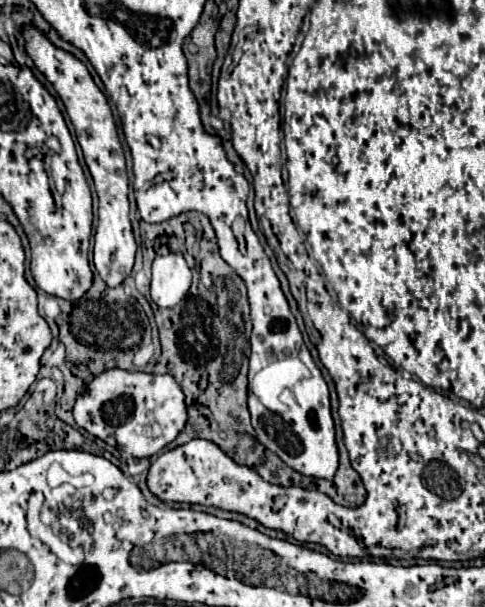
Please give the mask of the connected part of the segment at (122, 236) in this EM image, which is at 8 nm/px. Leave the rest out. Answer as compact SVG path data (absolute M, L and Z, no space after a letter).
M35 25L23 27L25 37L25 51L33 59L37 71L45 75L45 79L53 85L53 89L59 93L65 111L75 127L77 141L83 149L83 159L87 163L87 169L93 177L95 191L99 197L99 223L95 231L95 245L93 245L93 263L99 273L99 277L107 283L107 287L117 287L129 277L135 261L137 243L131 231L129 221L129 201L127 201L127 171L122 144L117 137L115 121L111 107L105 99L105 95L95 85L89 69L83 61L79 61L75 55L55 47L47 35L37 29Z

